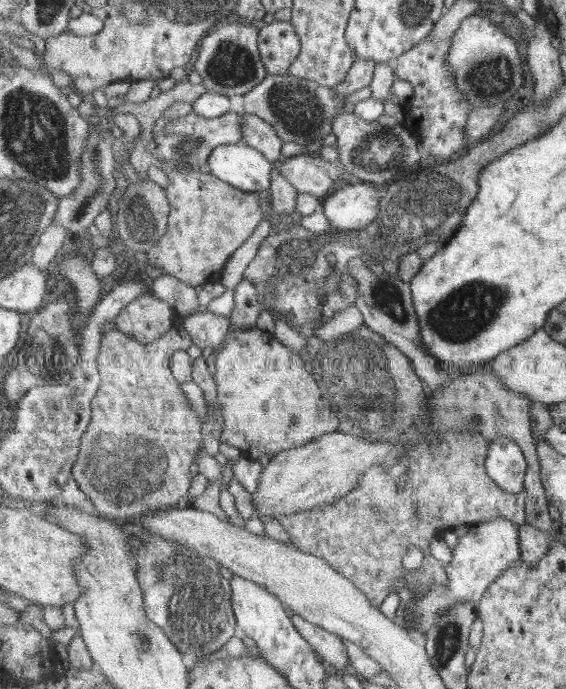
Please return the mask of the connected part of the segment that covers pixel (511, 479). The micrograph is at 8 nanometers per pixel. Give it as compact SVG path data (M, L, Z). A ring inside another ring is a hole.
M501 436L491 441L487 454L486 468L493 482L508 494L523 493L527 460L521 445L509 436Z

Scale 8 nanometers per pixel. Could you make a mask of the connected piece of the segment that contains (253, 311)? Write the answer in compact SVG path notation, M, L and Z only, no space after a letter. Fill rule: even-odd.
M244 278L235 288L234 307L231 312L232 326L238 328L255 327L263 307L260 290L251 280Z

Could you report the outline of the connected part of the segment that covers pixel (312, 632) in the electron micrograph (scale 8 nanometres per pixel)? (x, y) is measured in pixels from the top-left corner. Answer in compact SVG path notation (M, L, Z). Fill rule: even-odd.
M299 614L293 615L292 621L297 630L313 645L317 654L329 663L336 673L346 673L345 666L351 662L347 656L347 646L343 644L343 639L338 634L305 620Z

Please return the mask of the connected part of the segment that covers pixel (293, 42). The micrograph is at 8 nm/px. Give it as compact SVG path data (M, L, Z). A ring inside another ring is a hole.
M273 21L259 33L259 51L269 74L287 74L301 53L301 36L291 21Z

